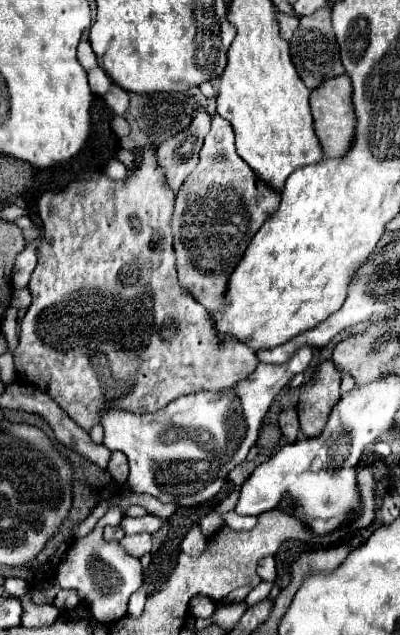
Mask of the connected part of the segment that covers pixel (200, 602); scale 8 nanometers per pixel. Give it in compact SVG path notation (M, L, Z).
M198 595L198 599L194 601L194 617L210 617L212 613L214 613L214 609L216 609L216 605L214 605L214 601L210 599L210 597L204 597L204 595Z

